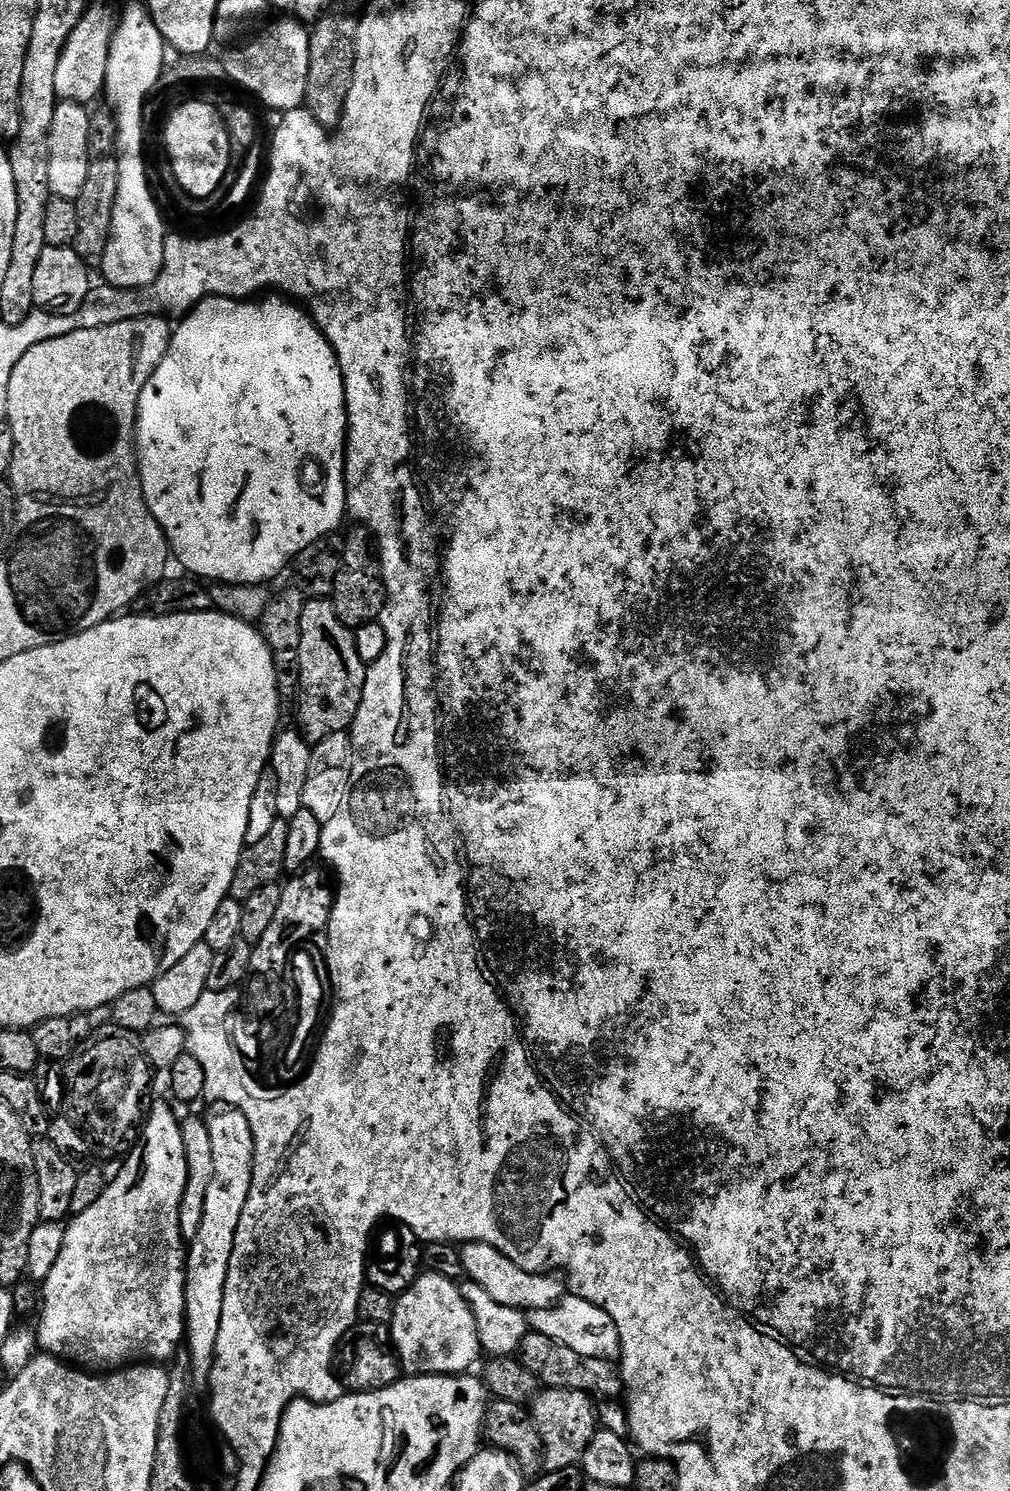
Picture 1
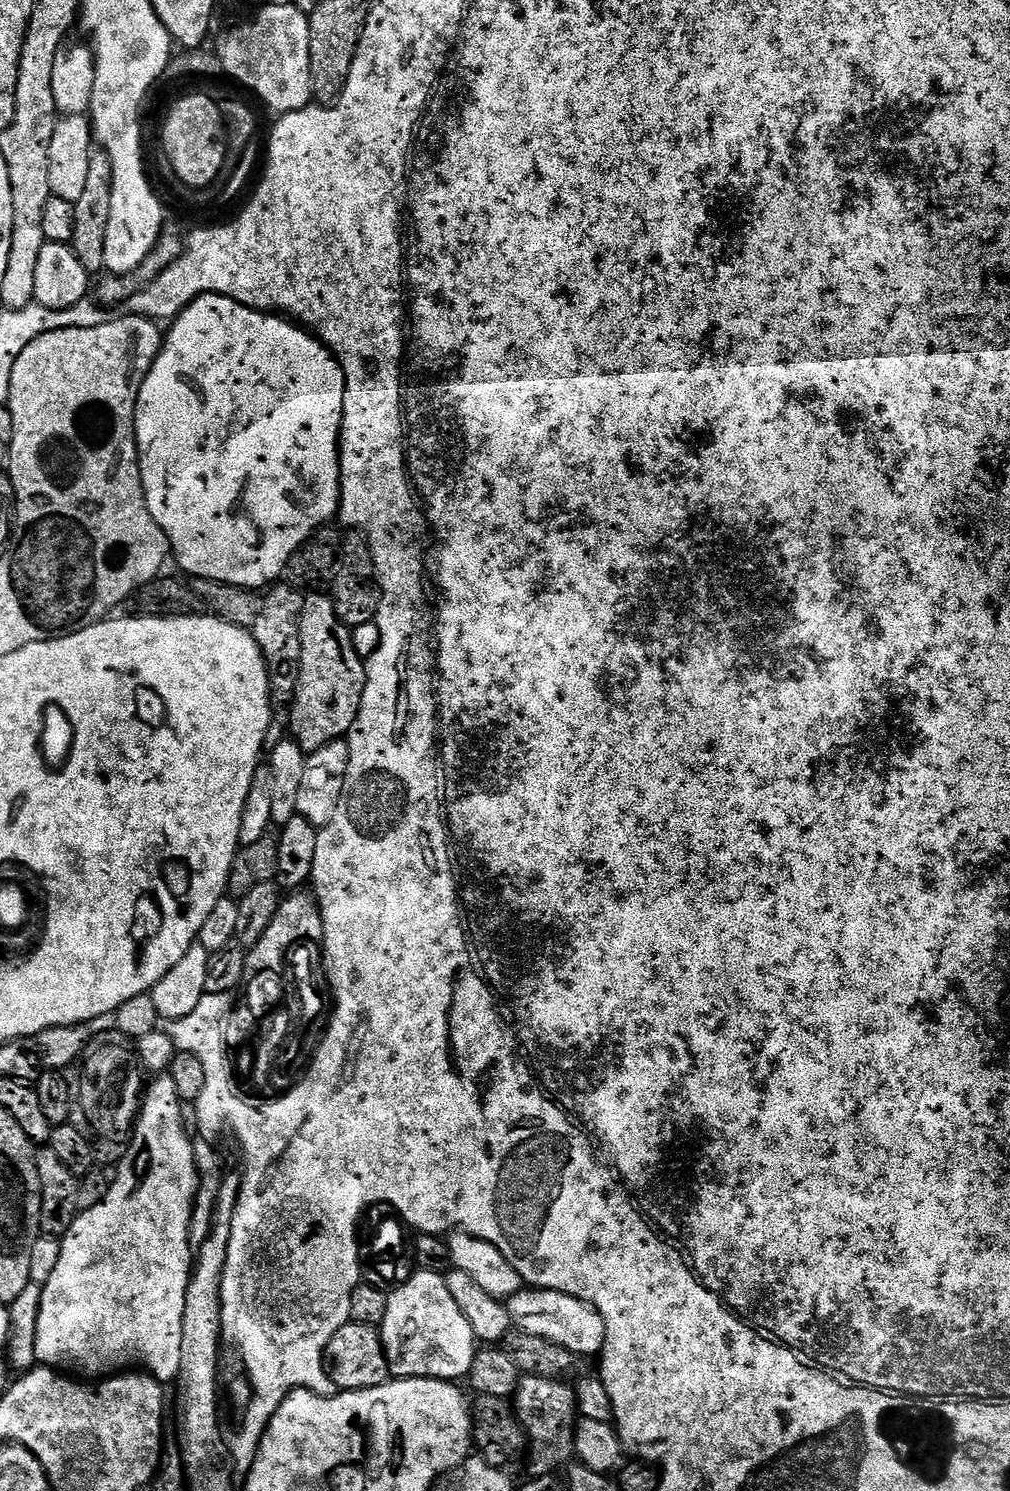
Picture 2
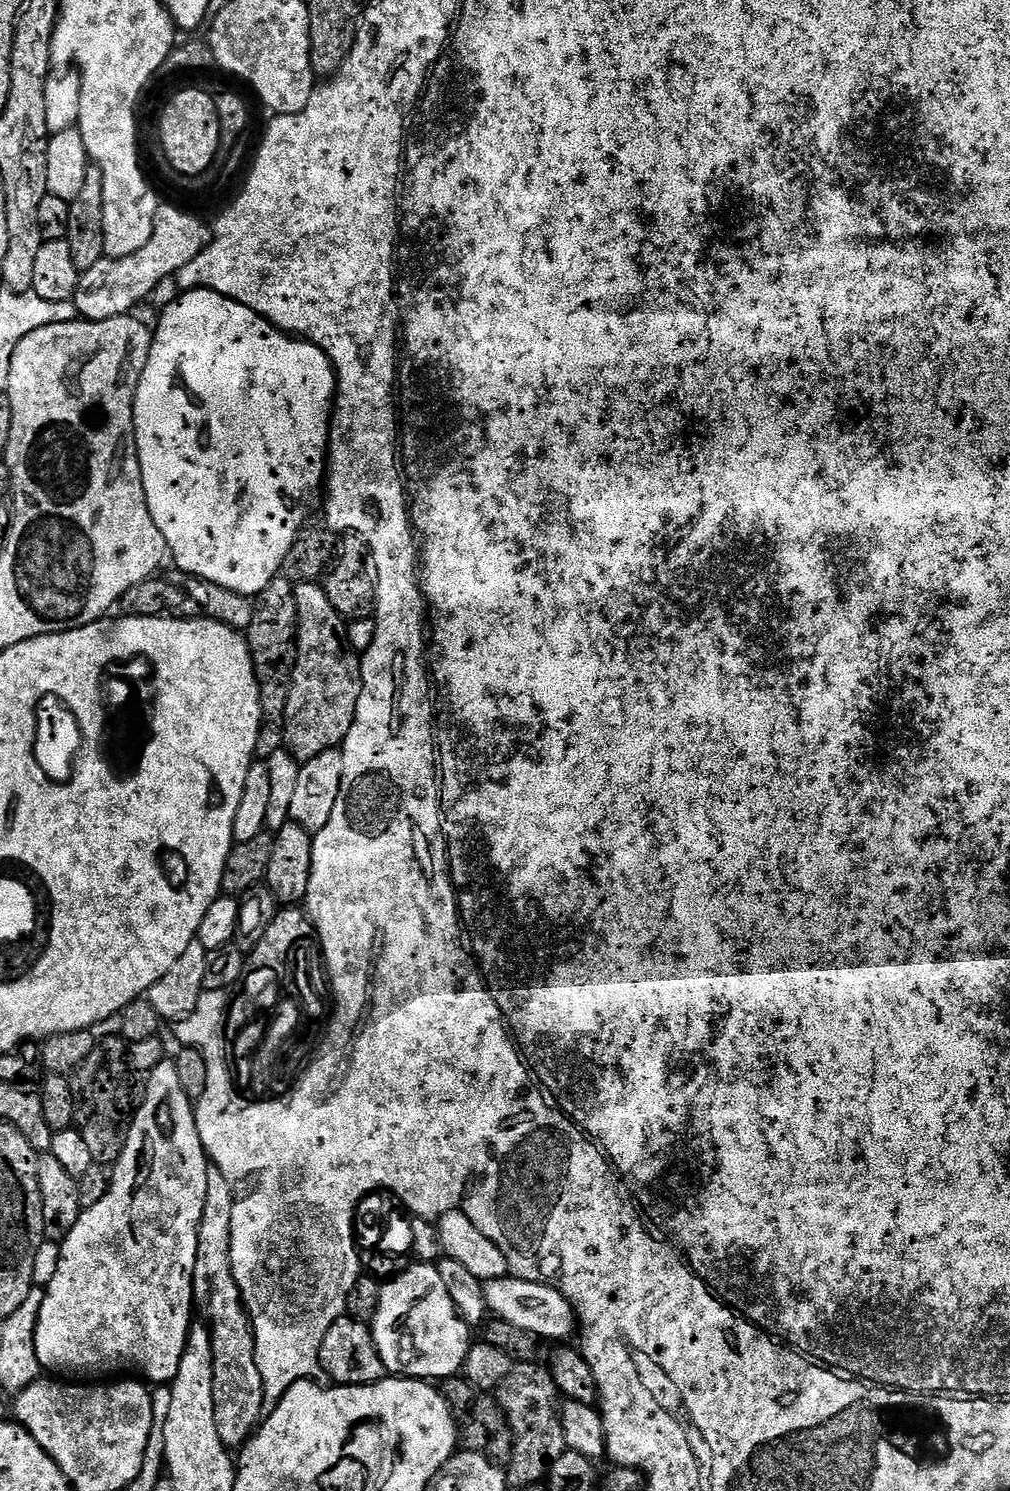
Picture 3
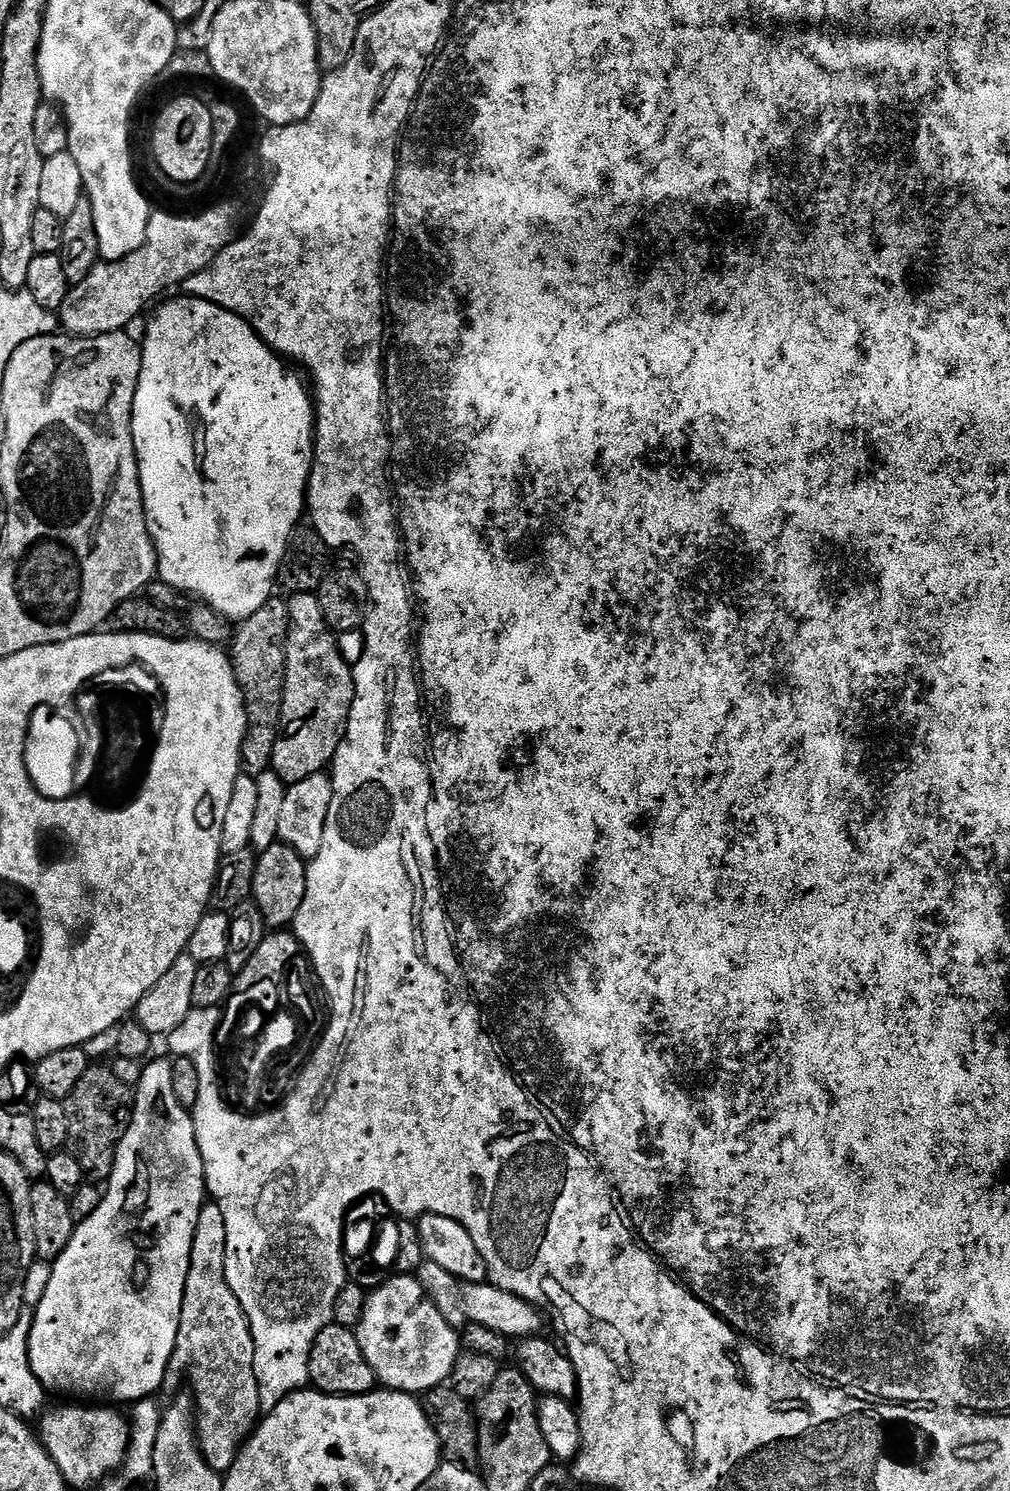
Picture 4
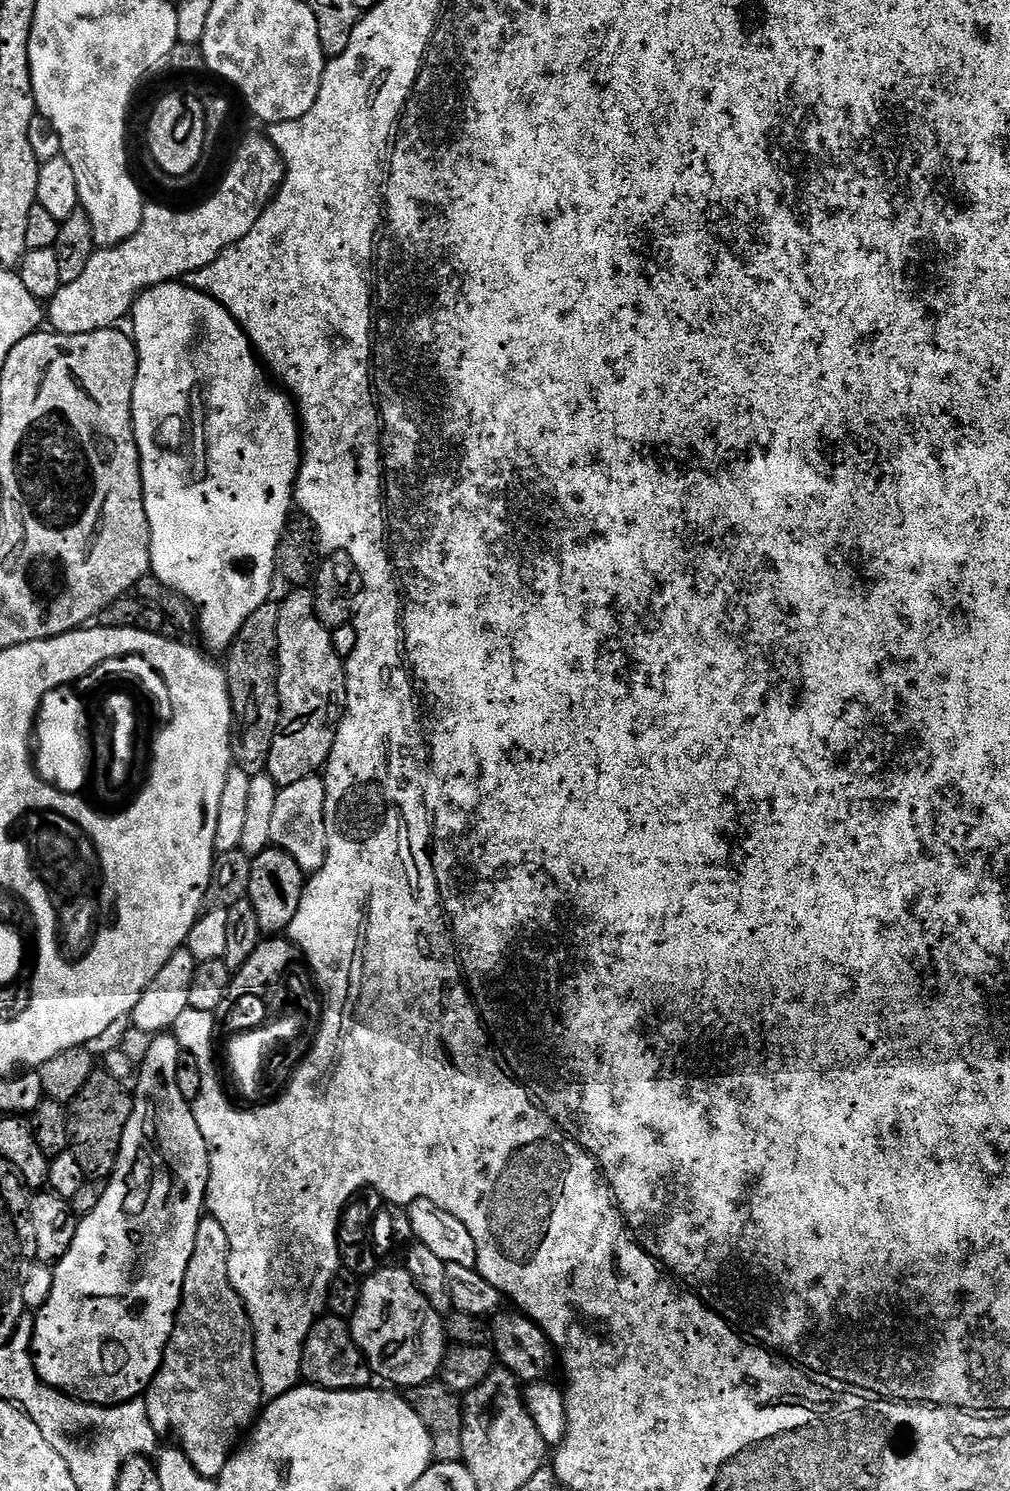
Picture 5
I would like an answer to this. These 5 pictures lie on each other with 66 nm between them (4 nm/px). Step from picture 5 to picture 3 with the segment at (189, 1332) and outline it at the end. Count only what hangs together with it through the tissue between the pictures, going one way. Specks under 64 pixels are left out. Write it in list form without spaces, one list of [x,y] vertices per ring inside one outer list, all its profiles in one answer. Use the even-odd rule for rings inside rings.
[[[209,1167],[206,1206],[202,1210],[202,1222],[198,1226],[198,1258],[194,1266],[194,1296],[197,1301],[208,1296],[208,1305],[204,1312],[212,1333],[212,1353],[214,1354],[214,1418],[218,1422],[218,1438],[230,1450],[239,1449],[248,1443],[248,1437],[261,1423],[265,1411],[264,1383],[262,1374],[256,1365],[256,1340],[252,1337],[252,1325],[232,1281],[232,1263],[230,1262],[230,1218],[234,1210],[234,1188],[216,1167]]]

